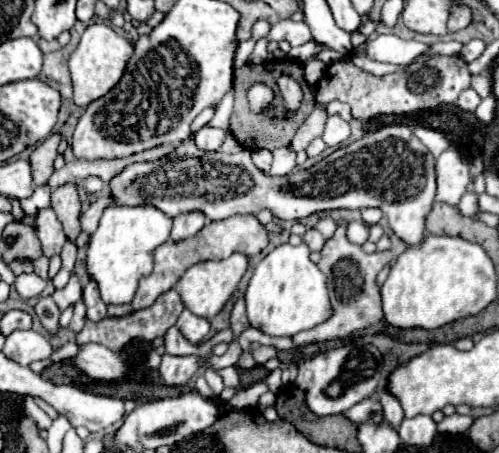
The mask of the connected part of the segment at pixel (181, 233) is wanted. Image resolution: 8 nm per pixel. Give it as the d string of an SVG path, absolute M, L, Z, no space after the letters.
M200 211L180 213L180 215L174 217L174 227L172 227L170 237L172 237L174 241L188 239L188 237L196 235L204 225L206 225L206 215L200 213Z

